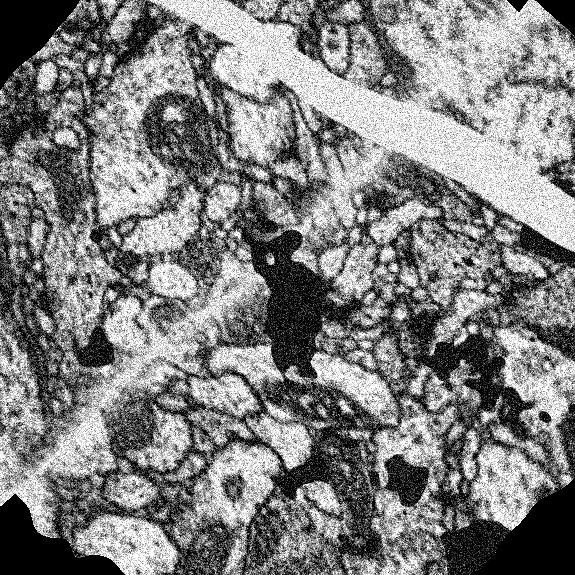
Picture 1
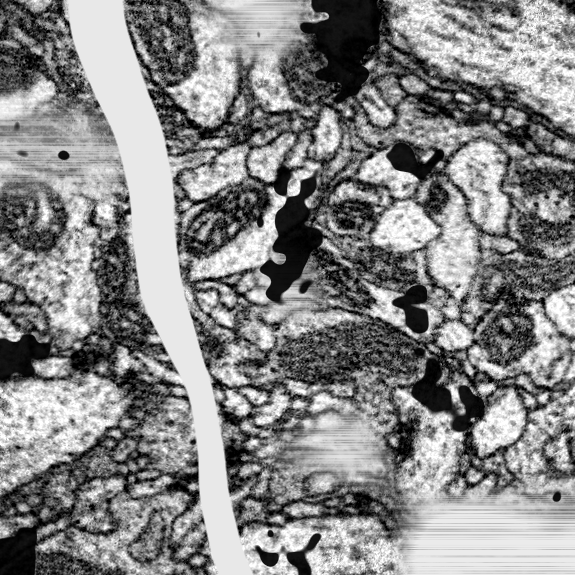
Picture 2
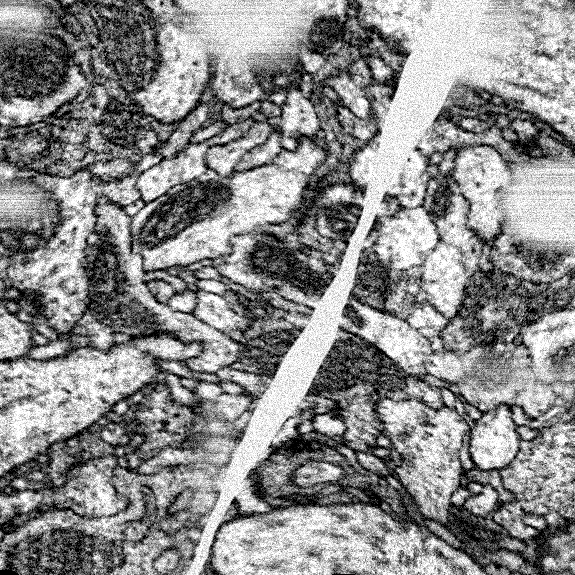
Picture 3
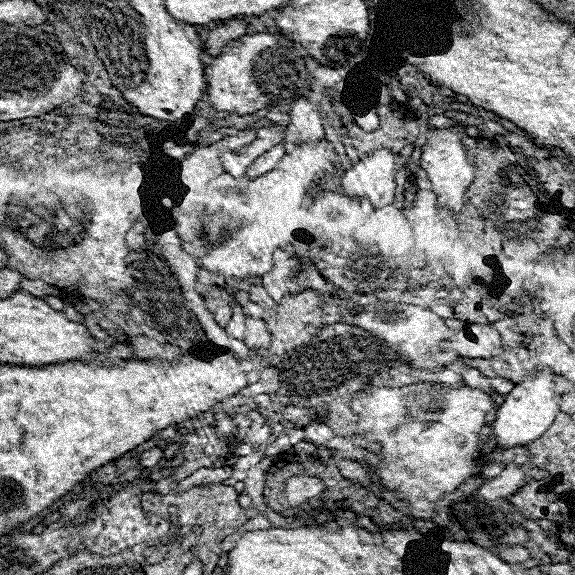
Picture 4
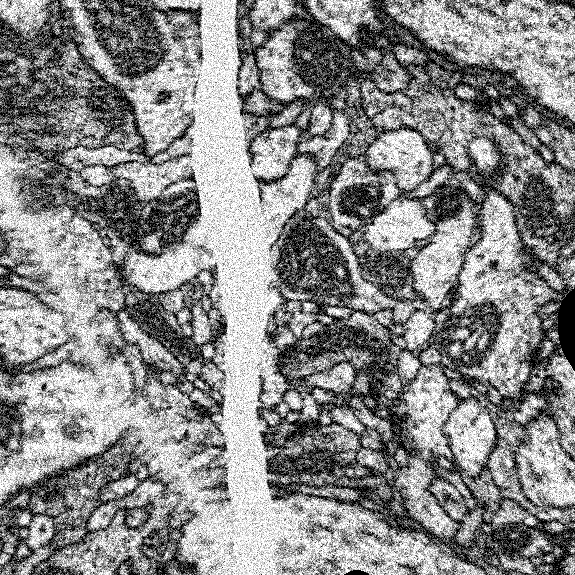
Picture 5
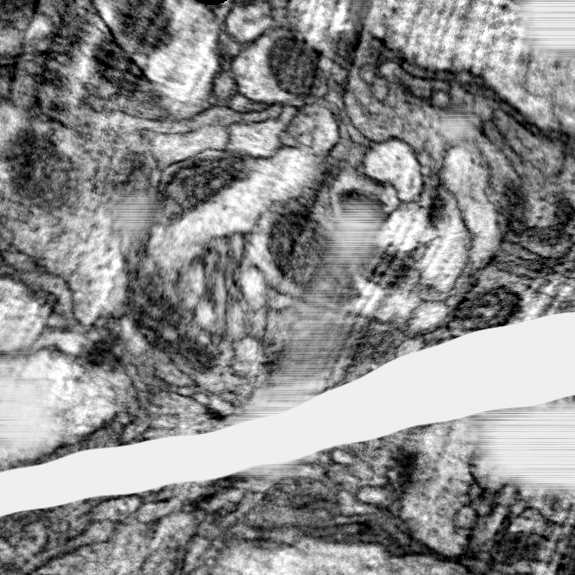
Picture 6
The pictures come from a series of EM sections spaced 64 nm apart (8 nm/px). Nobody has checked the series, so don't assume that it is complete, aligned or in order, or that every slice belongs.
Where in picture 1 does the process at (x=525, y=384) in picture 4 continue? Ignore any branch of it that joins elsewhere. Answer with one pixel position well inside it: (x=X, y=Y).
(x=254, y=69)

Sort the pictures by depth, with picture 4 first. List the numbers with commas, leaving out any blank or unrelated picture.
4, 3, 2, 6, 5, 1

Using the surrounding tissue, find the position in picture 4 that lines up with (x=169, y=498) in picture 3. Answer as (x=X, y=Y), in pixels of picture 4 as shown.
(x=195, y=514)

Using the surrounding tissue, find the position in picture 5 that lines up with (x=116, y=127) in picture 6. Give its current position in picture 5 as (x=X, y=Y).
(x=106, y=161)

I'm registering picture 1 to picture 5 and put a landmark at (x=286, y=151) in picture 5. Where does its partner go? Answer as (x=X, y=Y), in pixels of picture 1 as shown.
(x=207, y=382)

